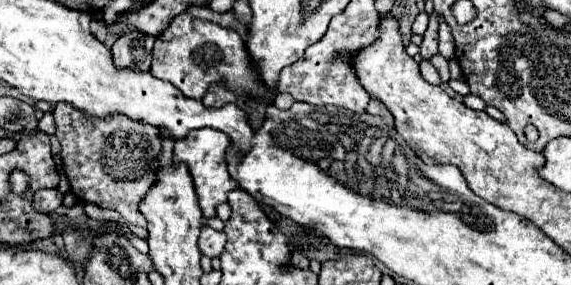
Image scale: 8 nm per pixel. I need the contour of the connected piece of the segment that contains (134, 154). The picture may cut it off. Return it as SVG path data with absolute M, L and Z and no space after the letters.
M60 102L54 110L54 120L56 120L56 138L62 144L62 162L64 162L64 172L70 180L72 186L72 194L78 200L96 204L98 208L108 208L108 210L116 210L126 222L136 224L146 228L148 222L144 220L144 216L140 216L138 210L138 202L140 198L144 198L144 194L150 190L150 186L154 184L156 178L156 170L160 168L156 158L162 150L160 142L160 134L158 128L146 124L146 122L136 122L130 120L128 116L122 114L114 114L110 118L90 118L84 112L76 110L72 104L64 104Z

